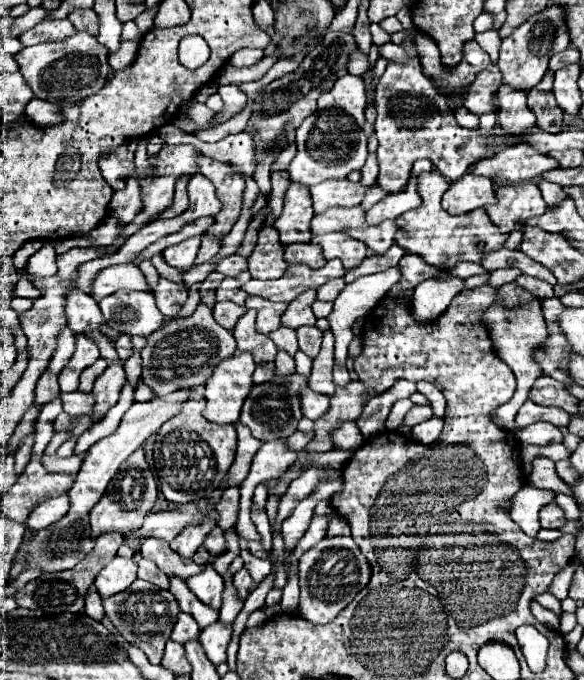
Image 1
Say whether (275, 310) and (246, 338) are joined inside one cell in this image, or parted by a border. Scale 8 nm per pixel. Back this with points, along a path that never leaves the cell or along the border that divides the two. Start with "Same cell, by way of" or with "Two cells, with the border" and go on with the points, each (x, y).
Two cells, with the border (246, 309), (257, 310), (257, 330), (259, 332), (262, 332), (263, 334), (269, 335)

